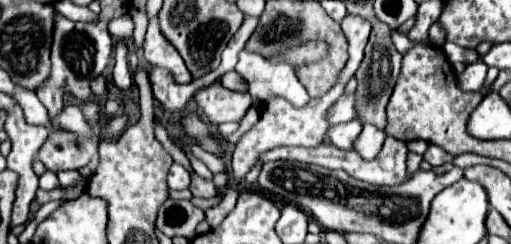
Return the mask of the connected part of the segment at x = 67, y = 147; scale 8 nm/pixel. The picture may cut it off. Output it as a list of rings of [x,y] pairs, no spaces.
[[[88,104],[82,108],[86,121],[92,128],[93,137],[82,138],[70,132],[50,132],[48,140],[38,152],[42,164],[52,170],[78,170],[90,162],[90,158],[98,151],[98,143],[102,136],[102,127],[98,124],[98,106]]]

